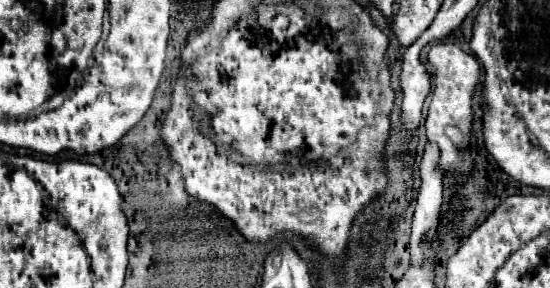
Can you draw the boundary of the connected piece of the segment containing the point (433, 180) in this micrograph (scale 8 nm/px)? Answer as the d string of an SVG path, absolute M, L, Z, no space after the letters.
M428 144L420 162L422 188L416 200L416 212L412 218L412 236L410 236L410 254L412 264L420 264L424 250L420 248L424 234L428 234L438 222L438 210L442 206L442 180L436 168L438 146Z

